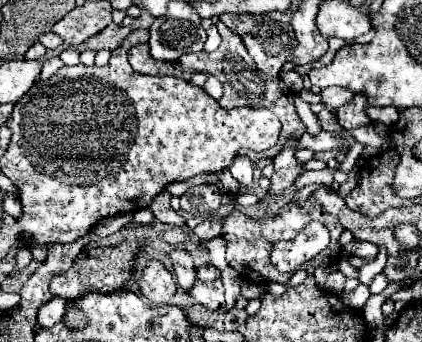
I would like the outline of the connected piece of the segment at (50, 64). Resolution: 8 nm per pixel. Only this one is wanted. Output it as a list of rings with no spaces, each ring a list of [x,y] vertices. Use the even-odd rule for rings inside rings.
[[[53,57],[46,60],[42,66],[41,74],[38,80],[47,80],[50,76],[56,74],[62,66],[64,66],[64,63],[59,57]]]

